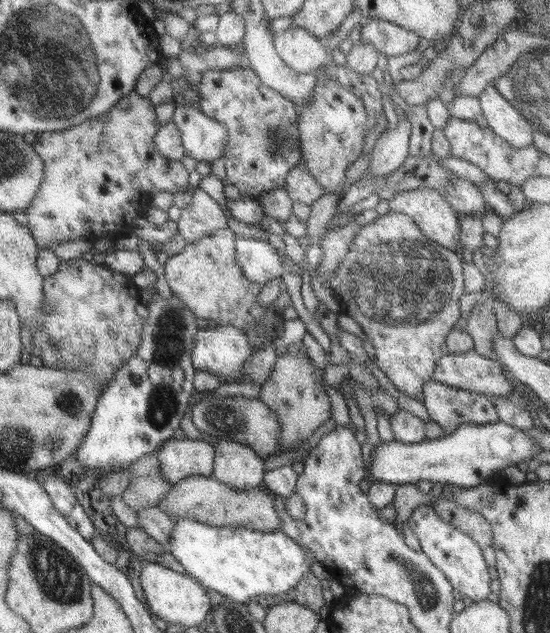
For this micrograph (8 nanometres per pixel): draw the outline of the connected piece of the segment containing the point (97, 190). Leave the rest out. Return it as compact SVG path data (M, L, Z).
M133 90L100 117L93 117L71 129L37 133L37 139L31 143L44 165L44 180L35 200L23 211L27 214L27 227L35 236L41 249L51 249L53 244L69 242L69 240L113 239L131 236L134 231L123 233L117 228L103 228L105 212L109 216L111 210L121 208L123 216L129 220L137 217L137 204L143 198L143 192L155 193L169 191L176 193L186 191L189 187L189 172L178 162L165 158L156 148L156 134L161 124L155 118L155 106L151 99L145 98Z

